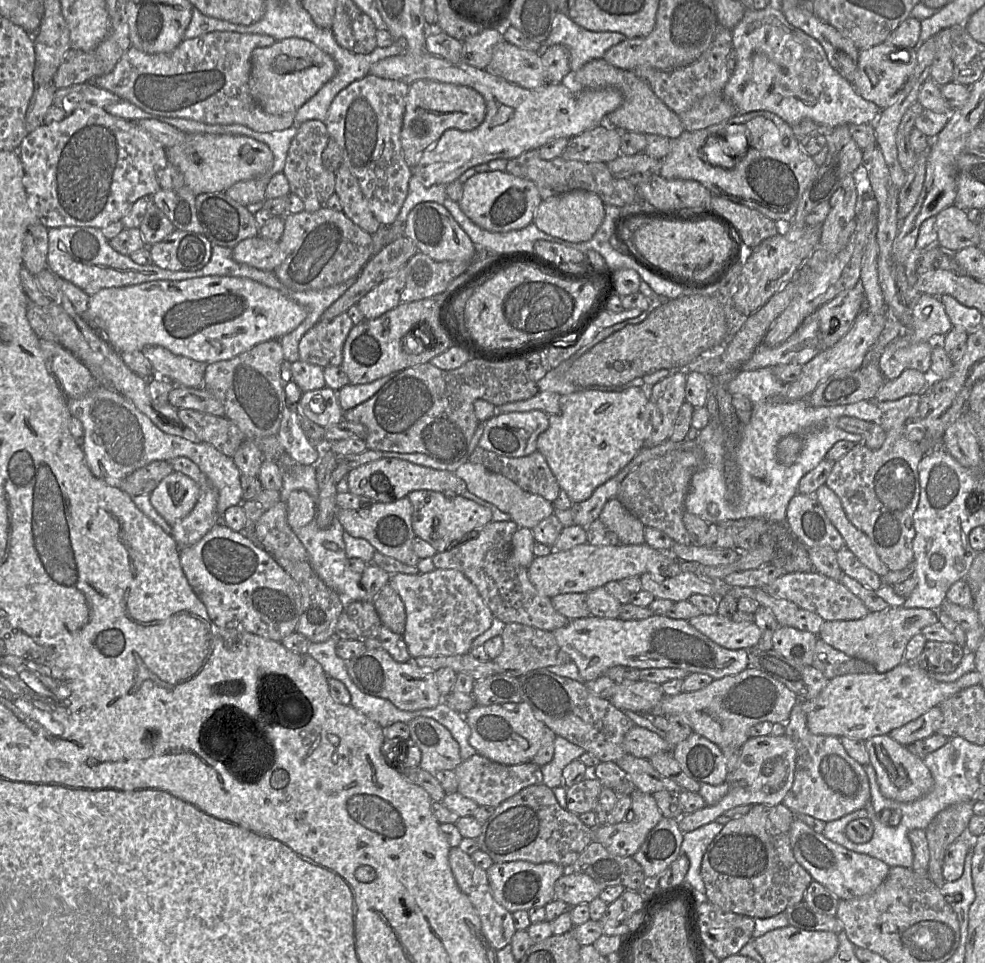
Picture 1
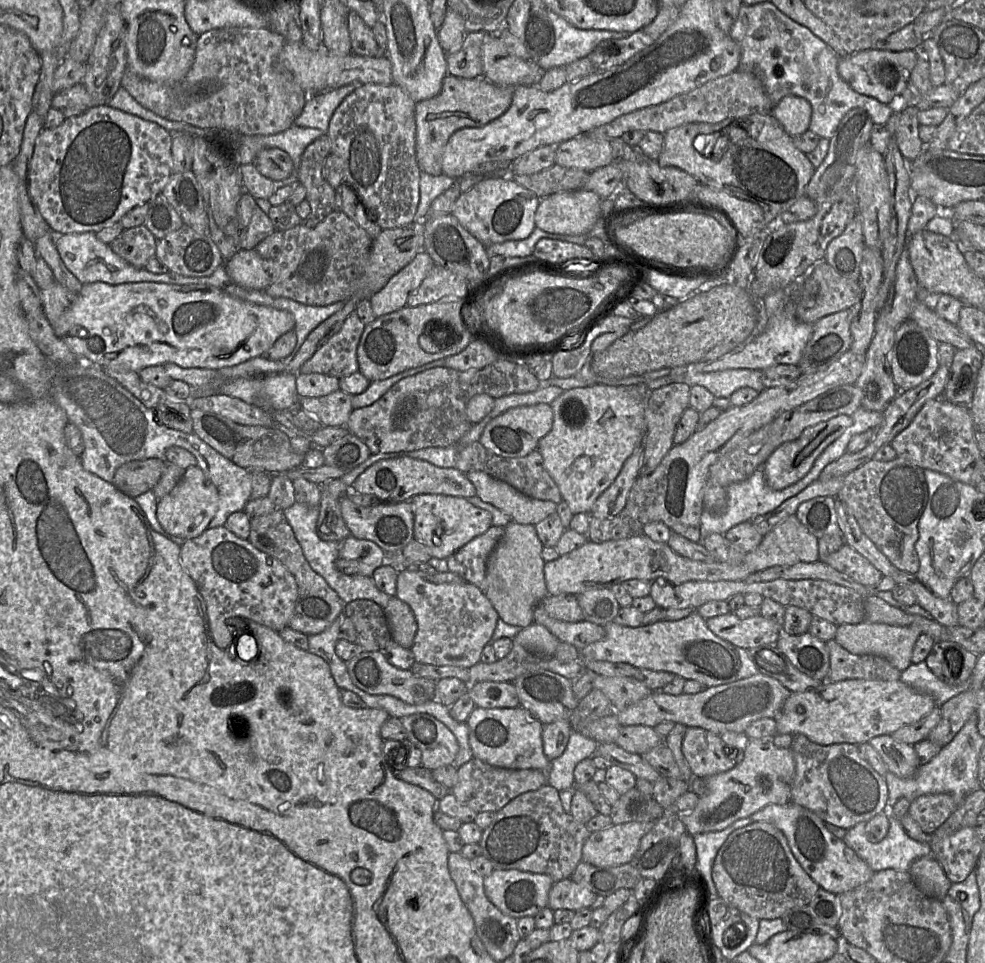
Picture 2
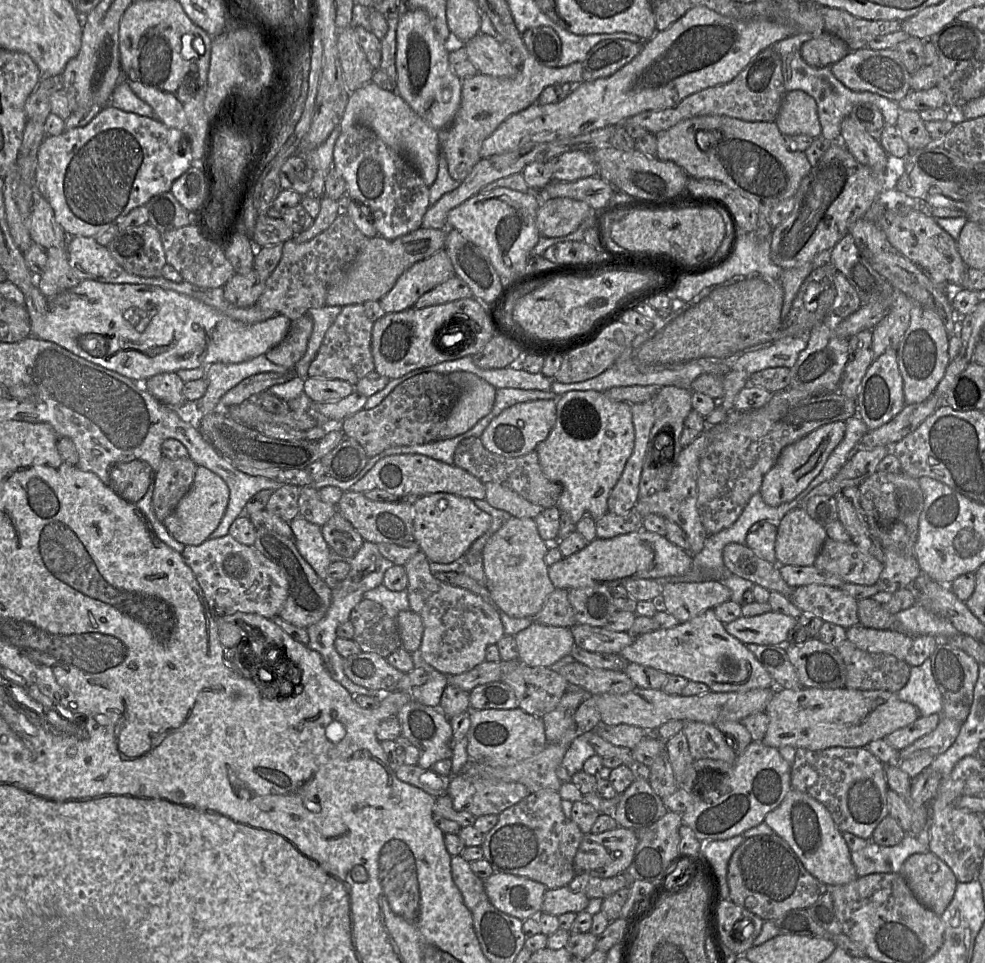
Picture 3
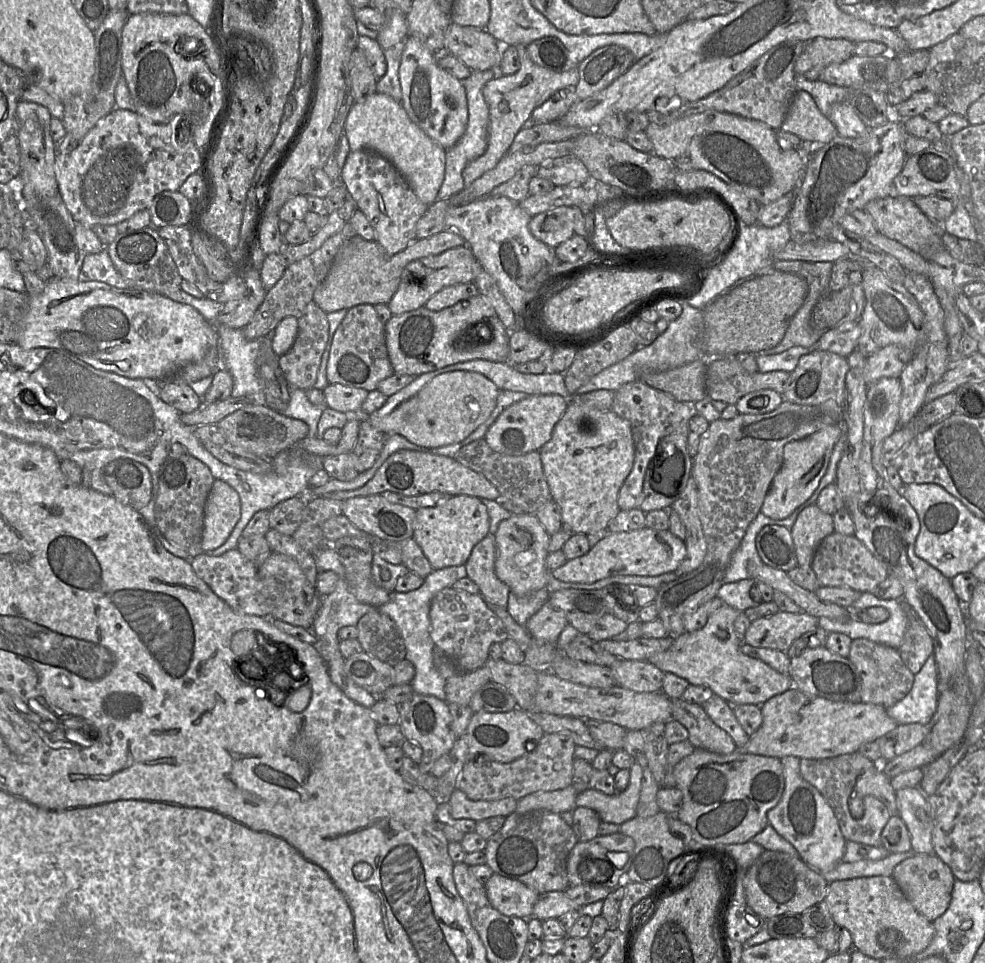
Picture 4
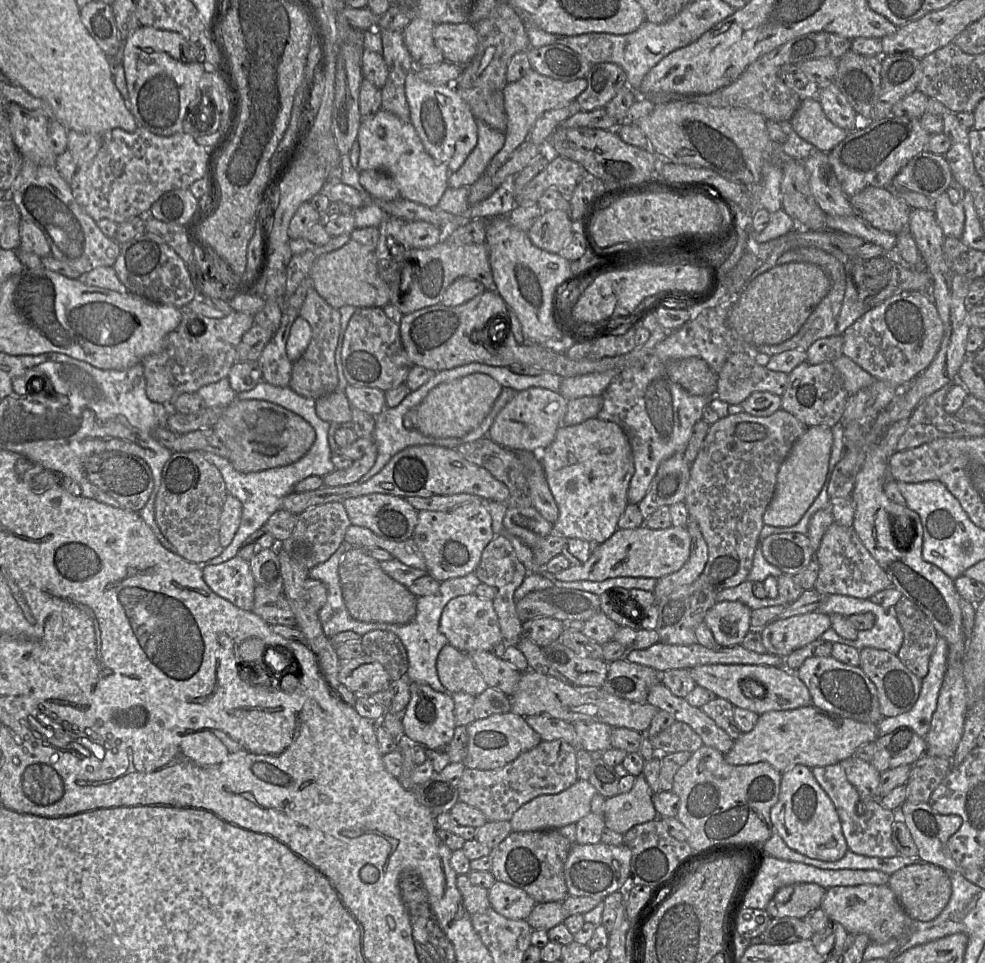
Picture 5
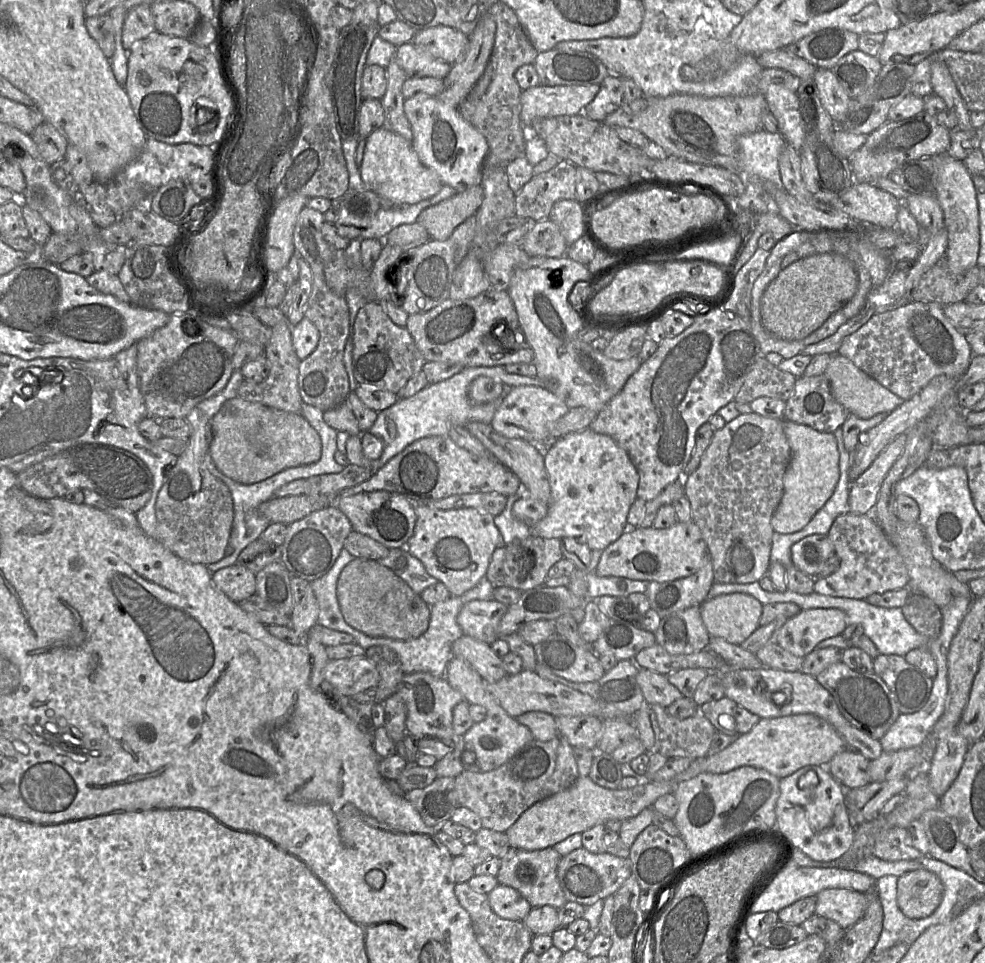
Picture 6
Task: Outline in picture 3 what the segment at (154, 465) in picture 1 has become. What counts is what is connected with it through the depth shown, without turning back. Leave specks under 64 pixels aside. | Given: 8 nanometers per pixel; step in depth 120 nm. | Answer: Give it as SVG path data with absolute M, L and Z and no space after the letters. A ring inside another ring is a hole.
M142 460L120 462L109 470L109 487L121 498L137 503L146 494L154 473Z

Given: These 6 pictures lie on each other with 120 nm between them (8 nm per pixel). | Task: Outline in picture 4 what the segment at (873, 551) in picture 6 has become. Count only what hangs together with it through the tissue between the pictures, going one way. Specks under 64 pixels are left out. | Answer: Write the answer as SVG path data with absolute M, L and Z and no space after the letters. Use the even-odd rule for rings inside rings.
M838 532L831 533L820 542L814 553L811 568L822 587L845 587L862 593L873 592L888 576L884 565L860 540L854 535Z

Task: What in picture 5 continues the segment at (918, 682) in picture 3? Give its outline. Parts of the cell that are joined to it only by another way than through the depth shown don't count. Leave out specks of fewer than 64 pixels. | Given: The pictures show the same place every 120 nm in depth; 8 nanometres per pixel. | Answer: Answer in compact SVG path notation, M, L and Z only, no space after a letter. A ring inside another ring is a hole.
M938 636L932 652L928 674L922 679L919 697L906 713L894 717L883 717L878 724L878 736L884 736L900 728L909 728L925 738L929 732L933 714L937 708L938 697L947 668L947 641Z

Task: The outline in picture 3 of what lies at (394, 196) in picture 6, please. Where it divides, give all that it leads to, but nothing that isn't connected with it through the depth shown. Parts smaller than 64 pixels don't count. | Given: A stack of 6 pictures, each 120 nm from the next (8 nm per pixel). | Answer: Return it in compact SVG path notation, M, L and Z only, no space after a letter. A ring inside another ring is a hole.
M369 82L350 93L339 126L342 130L355 124L370 128L387 146L411 162L426 186L430 187L435 182L440 153L438 130L413 111L398 92L384 90L374 82Z

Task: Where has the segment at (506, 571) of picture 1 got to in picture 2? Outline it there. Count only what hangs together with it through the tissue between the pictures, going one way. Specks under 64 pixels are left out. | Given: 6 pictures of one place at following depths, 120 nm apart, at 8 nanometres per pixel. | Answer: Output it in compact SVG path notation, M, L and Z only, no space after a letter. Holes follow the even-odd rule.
M491 525L446 559L448 571L458 574L485 594L487 560L504 531L505 527ZM542 603L534 609L533 622L545 626L559 641L571 644L578 650L605 636L605 629L602 625L586 620L565 622L550 617Z

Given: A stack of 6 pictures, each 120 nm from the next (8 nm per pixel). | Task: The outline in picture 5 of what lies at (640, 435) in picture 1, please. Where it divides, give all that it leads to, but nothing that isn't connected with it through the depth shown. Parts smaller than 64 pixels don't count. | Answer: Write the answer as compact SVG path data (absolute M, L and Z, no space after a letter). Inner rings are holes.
M597 417L573 426L561 425L553 442L539 453L546 480L559 510L550 535L561 535L567 539L578 538L599 544L610 538L618 529L617 523L625 511L629 483L635 472L632 448L629 440L616 423Z

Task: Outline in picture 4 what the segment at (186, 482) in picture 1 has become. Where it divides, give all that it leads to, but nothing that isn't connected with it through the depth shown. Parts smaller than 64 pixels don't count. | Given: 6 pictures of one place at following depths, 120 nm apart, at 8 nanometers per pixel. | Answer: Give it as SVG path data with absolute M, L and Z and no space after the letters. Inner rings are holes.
M215 479L204 509L204 552L210 552L224 544L240 517L241 502L238 493L226 482Z

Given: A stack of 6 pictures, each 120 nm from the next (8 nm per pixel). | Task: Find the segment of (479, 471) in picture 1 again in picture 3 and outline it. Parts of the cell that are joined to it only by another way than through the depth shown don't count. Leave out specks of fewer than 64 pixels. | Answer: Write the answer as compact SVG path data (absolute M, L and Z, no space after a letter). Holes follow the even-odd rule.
M494 482L484 483L485 500L494 508L504 510L516 518L535 519L544 508L529 502L516 492Z

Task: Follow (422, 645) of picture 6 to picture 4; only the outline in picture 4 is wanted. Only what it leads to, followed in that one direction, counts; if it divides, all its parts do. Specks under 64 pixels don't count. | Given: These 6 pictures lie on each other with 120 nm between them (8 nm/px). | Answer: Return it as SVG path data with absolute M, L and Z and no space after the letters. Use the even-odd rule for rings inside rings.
M465 565L450 566L434 570L425 578L424 583L417 589L401 593L390 592L387 603L378 609L388 615L396 623L406 647L406 659L415 667L415 676L410 683L413 692L420 695L431 695L446 701L446 680L434 665L435 644L431 638L430 607L435 595L444 588L453 587L454 583L467 576Z

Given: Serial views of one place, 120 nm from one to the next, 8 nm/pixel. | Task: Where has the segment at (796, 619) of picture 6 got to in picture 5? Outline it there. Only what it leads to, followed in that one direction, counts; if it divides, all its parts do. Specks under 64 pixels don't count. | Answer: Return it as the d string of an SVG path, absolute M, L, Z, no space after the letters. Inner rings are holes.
M813 611L774 619L761 629L760 635L768 653L785 658L794 650L819 639L830 627L830 615Z

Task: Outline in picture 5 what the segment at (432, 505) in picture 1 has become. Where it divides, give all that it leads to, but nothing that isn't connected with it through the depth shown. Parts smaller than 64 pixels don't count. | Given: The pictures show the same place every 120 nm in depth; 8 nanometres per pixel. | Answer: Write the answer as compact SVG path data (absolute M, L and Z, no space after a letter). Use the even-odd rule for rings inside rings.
M468 503L450 511L418 511L412 538L423 554L427 574L439 582L474 572L485 547L495 537L492 518L483 503Z

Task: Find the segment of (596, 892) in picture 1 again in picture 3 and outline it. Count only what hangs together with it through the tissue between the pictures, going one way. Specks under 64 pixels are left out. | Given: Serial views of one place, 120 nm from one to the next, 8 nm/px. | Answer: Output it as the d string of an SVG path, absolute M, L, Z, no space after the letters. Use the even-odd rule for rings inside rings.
M568 886L547 889L542 902L542 913L559 916L567 912L585 911L590 899L583 893L574 892Z

